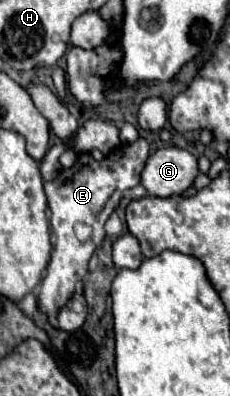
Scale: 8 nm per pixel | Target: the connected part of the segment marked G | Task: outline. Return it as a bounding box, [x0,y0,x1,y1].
[141,146,197,198]

